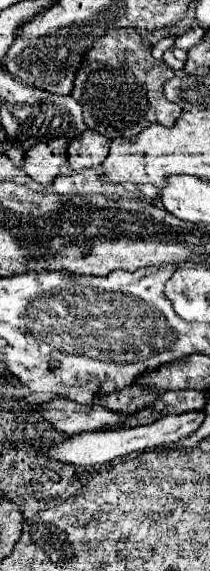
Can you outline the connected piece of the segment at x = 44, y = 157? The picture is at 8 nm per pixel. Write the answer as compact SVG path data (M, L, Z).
M59 136L55 140L45 140L35 144L25 152L21 168L39 184L47 186L59 176L61 164L67 162L67 138Z

